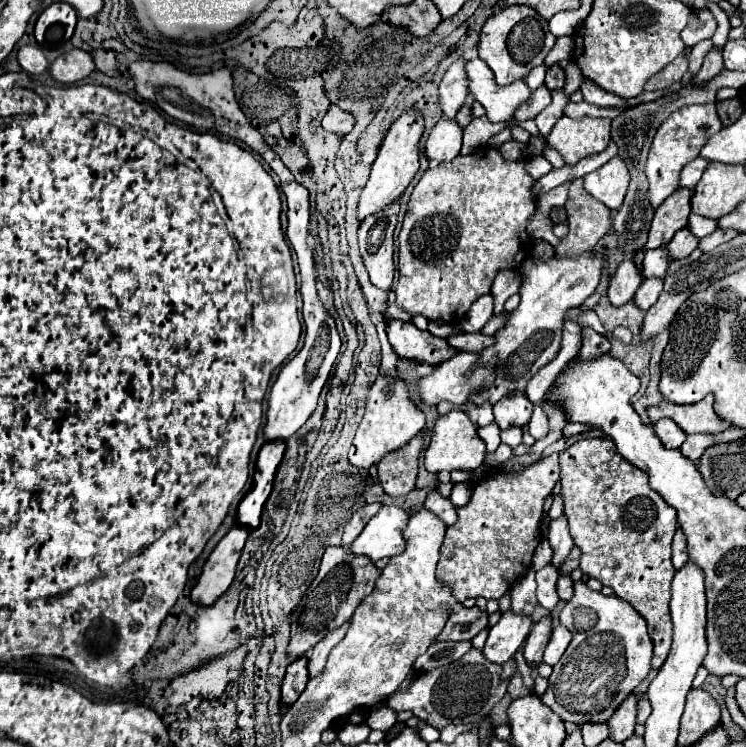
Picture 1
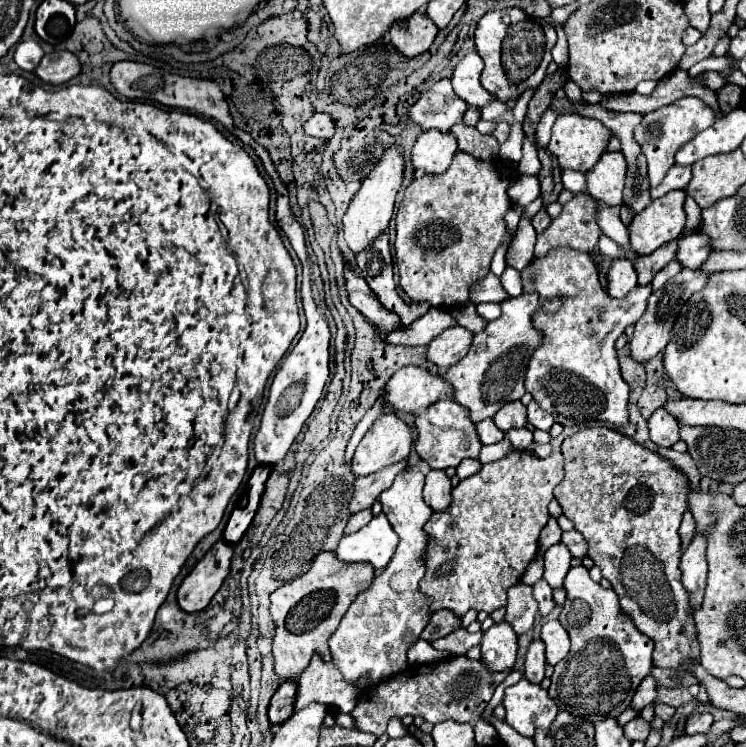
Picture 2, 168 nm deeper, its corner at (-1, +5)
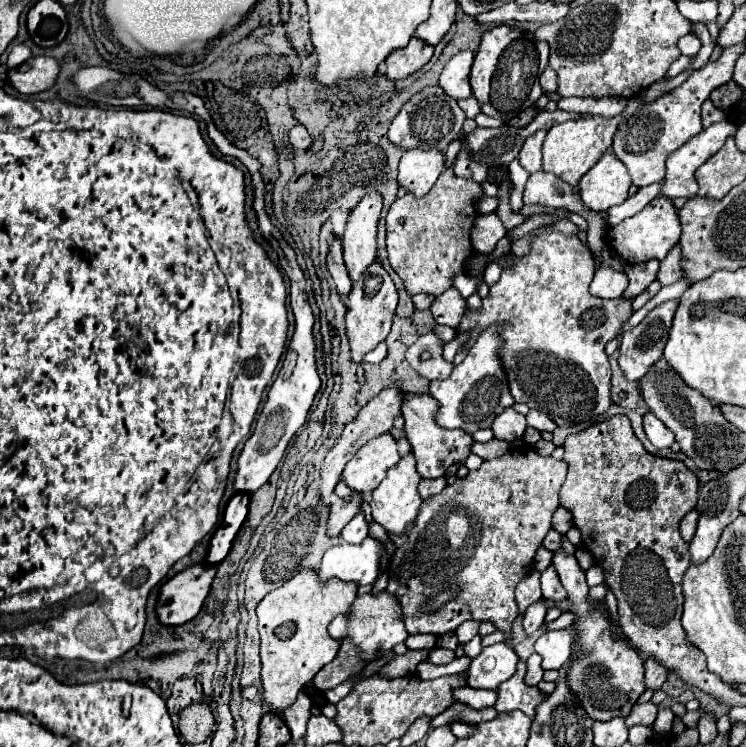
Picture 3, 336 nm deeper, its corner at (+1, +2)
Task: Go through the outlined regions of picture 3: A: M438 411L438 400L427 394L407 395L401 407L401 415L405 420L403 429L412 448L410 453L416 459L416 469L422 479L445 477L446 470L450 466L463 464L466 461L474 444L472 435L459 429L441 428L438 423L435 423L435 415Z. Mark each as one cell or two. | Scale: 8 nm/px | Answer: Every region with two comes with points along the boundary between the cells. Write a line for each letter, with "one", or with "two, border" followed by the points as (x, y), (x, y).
A: one

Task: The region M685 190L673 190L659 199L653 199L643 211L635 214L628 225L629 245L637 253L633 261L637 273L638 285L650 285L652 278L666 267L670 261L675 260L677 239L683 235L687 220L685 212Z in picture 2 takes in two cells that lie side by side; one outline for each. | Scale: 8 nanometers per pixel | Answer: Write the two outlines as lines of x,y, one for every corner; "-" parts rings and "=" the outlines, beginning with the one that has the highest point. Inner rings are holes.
685,190
669,191
635,214
627,229
629,245
637,256
655,253
662,245
683,235
687,220
685,197
=
677,240
664,244
655,253
644,256
637,256
633,261
634,269
637,273
638,285
650,285
652,278
666,267
670,261
675,260
677,251

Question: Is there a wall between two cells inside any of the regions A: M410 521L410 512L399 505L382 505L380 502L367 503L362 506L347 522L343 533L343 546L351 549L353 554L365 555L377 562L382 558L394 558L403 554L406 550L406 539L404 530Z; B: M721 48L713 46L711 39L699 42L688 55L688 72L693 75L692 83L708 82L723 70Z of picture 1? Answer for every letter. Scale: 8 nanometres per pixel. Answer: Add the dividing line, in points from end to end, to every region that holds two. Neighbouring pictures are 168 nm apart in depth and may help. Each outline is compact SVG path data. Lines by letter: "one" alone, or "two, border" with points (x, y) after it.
A: two, border (382, 505), (364, 526), (347, 546)
B: two, border (712, 45), (703, 57), (701, 65), (694, 76)

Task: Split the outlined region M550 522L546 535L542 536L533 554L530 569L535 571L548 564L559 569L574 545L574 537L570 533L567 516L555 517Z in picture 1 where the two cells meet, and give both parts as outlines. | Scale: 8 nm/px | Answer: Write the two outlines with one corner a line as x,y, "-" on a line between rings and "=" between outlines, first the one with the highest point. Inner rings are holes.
567,516
555,517
550,522
545,536
553,550
551,565
559,569
561,564
563,564
564,558
567,558
571,548
573,548
574,537
570,533
=
542,536
542,540
540,540
535,553
533,554
533,559
531,563
530,569
539,570
540,568
544,568
551,564
551,560
553,557
553,550
551,544
549,544
546,536

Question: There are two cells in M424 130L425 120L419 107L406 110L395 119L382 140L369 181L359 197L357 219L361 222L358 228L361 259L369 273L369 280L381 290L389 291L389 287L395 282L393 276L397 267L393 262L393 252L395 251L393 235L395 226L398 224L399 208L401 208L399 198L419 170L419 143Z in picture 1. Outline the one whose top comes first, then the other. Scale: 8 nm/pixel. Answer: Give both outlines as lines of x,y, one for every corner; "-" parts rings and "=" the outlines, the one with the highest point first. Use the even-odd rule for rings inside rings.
419,107
406,110
399,118
395,119
379,147
377,159
373,163
369,181
361,191
358,203
357,219
362,222
367,216
379,212
391,201
395,201
403,195
405,188
413,180
420,166
419,143
425,130
425,120
=
399,199
391,201
388,206
382,207
379,212
367,216
358,228
358,243
369,280
381,290
389,291
397,270
393,262
395,251
394,231
397,226
397,216
401,204

